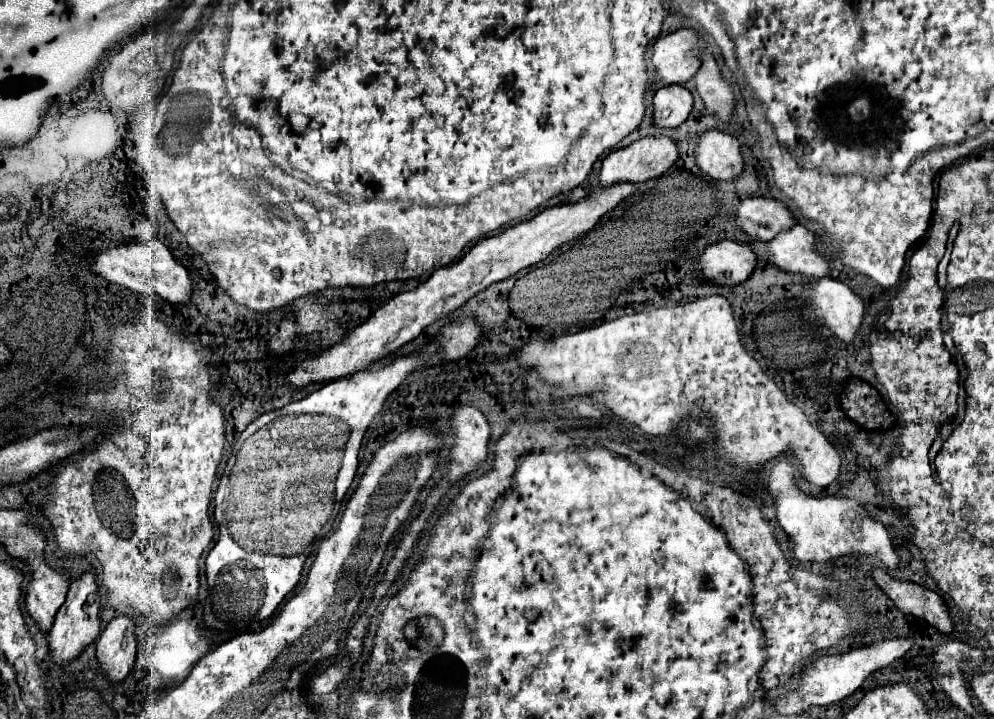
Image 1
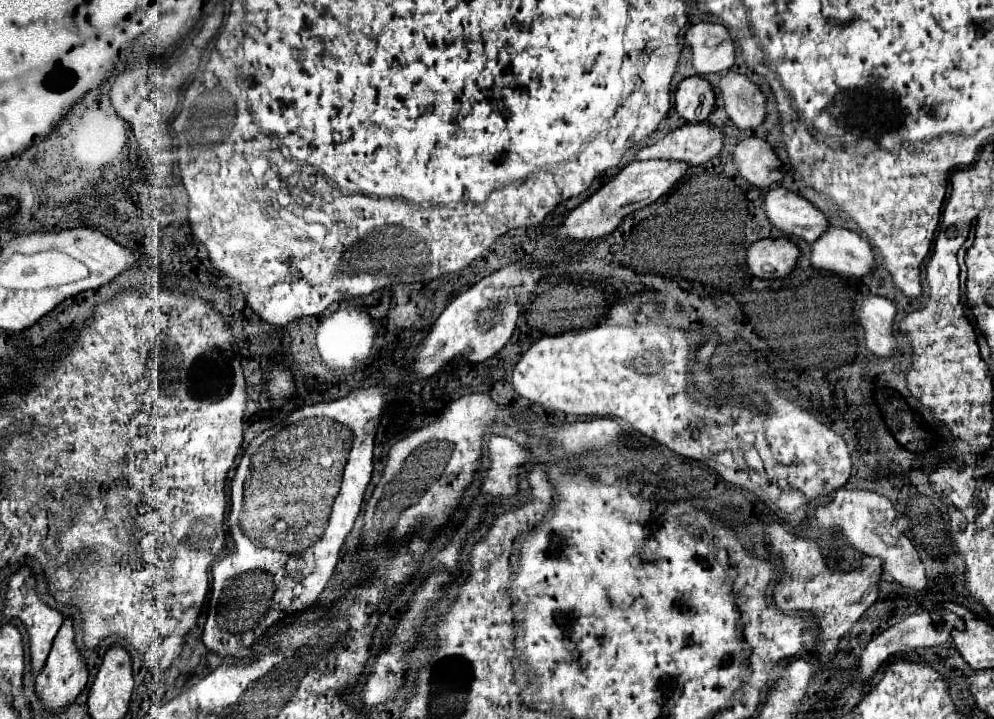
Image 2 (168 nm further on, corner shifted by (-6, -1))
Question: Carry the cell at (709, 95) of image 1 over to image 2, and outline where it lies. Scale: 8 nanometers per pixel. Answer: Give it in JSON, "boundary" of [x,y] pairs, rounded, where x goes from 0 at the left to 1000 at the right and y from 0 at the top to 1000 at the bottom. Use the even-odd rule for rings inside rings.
{"boundary":[[[731,99],[727,102],[723,127],[727,129],[729,154],[739,171],[739,177],[756,179],[764,177],[770,168],[772,135],[758,113],[754,113],[754,107],[739,99]]]}

